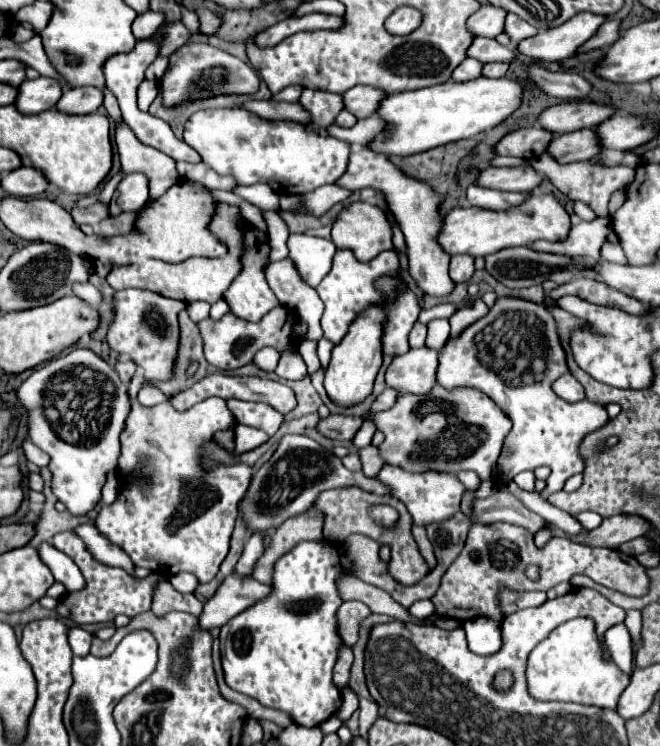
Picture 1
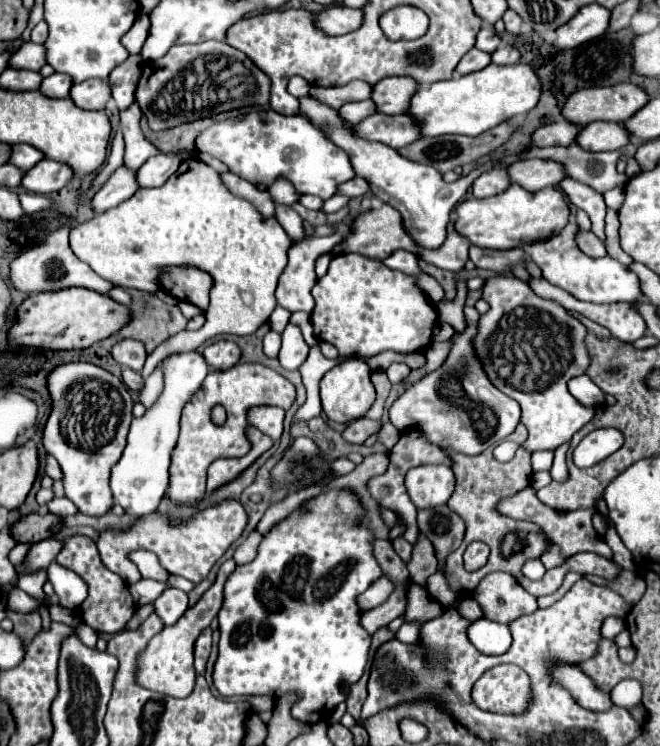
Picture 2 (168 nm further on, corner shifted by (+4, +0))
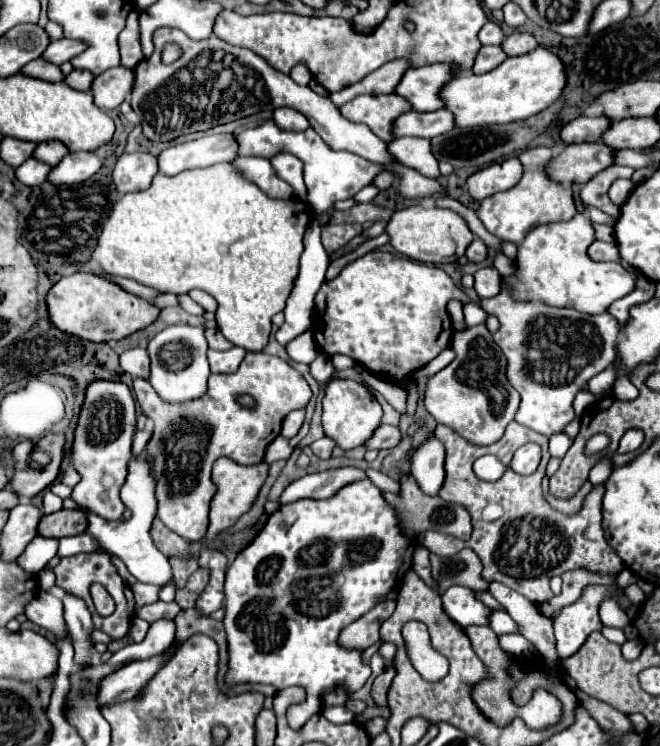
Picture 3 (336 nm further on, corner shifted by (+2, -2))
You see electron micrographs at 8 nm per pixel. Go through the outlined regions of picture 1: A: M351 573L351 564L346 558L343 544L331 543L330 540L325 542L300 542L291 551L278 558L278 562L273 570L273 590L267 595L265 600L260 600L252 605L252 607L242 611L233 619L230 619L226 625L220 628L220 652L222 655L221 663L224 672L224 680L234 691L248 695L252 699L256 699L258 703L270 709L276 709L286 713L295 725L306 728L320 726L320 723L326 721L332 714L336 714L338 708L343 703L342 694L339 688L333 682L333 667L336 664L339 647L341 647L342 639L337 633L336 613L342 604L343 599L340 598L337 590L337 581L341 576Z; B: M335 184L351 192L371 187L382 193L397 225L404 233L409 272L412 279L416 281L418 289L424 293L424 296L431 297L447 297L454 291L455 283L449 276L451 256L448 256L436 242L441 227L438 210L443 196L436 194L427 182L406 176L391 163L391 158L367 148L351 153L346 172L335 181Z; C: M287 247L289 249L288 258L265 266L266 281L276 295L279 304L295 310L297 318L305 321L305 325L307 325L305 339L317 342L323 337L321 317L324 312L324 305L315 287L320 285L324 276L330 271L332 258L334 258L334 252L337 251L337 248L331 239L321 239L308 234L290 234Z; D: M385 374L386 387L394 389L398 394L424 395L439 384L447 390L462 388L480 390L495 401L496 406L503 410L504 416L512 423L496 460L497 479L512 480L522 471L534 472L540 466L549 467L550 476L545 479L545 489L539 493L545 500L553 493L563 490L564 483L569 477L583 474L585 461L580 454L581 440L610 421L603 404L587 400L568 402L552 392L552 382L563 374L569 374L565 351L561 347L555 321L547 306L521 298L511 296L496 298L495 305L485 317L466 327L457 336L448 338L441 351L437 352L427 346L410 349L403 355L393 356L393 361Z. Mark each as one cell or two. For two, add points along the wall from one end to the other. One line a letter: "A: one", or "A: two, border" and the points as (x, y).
A: one
B: one
C: two, border (288, 257), (299, 277), (306, 284), (314, 288)
D: two, border (438, 352), (435, 374), (437, 383)

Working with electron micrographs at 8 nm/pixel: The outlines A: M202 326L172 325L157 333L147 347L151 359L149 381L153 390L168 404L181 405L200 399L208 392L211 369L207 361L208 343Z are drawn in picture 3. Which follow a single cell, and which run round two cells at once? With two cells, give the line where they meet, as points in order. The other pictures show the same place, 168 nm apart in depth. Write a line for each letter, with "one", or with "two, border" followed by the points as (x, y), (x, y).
A: one

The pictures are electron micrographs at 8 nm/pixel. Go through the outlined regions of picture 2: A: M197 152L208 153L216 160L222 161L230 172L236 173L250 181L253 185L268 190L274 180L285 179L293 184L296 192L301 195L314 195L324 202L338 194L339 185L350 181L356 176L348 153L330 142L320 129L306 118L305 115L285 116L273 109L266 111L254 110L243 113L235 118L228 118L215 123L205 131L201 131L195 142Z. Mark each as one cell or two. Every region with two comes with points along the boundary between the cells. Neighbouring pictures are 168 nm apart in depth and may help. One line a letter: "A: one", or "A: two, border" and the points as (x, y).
A: one

